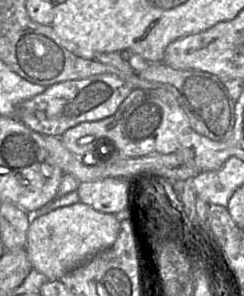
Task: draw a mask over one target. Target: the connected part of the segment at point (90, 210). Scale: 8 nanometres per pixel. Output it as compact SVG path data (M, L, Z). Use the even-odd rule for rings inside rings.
M77 202L37 217L29 223L25 246L32 268L48 280L60 280L115 243L120 231L120 216L99 212L89 205Z

